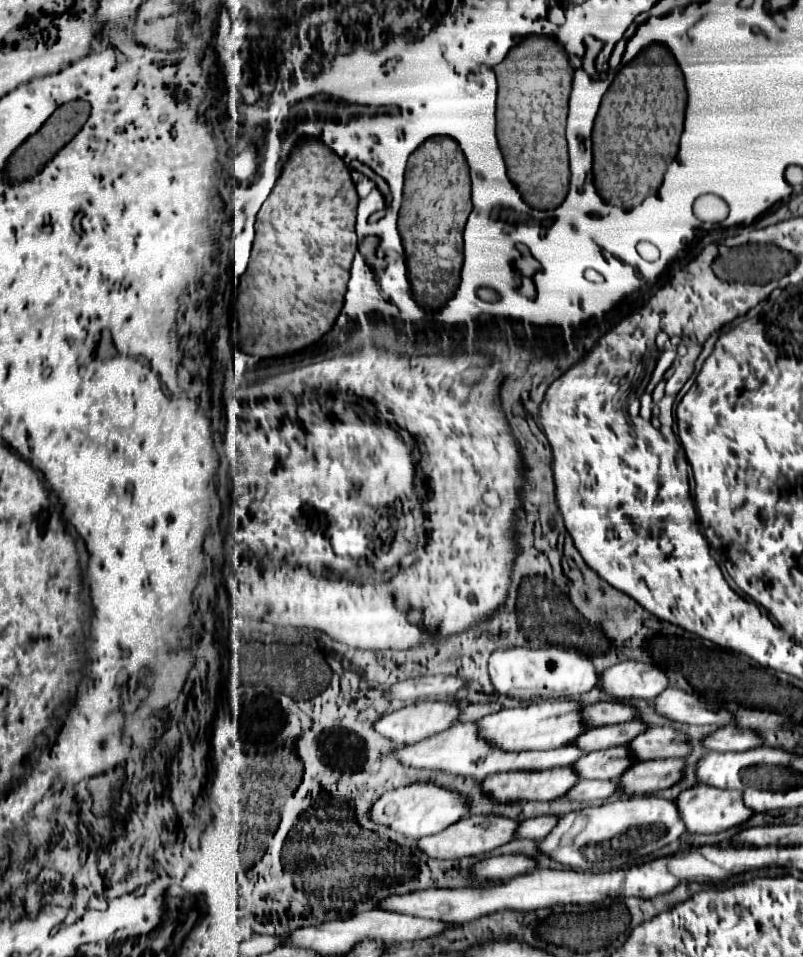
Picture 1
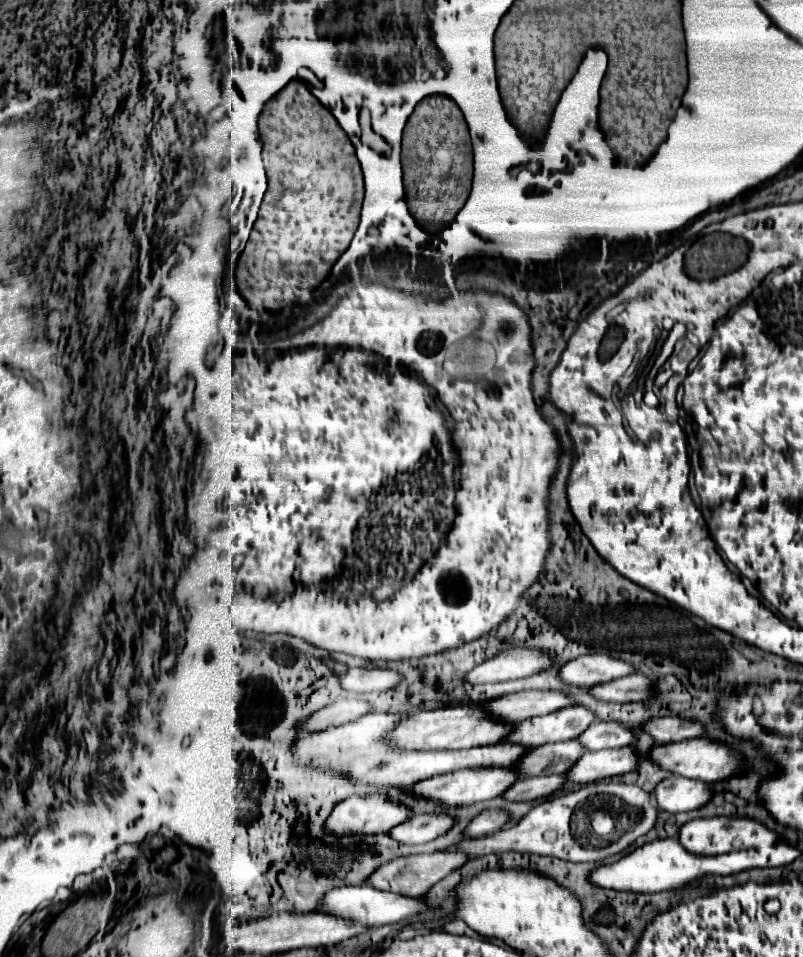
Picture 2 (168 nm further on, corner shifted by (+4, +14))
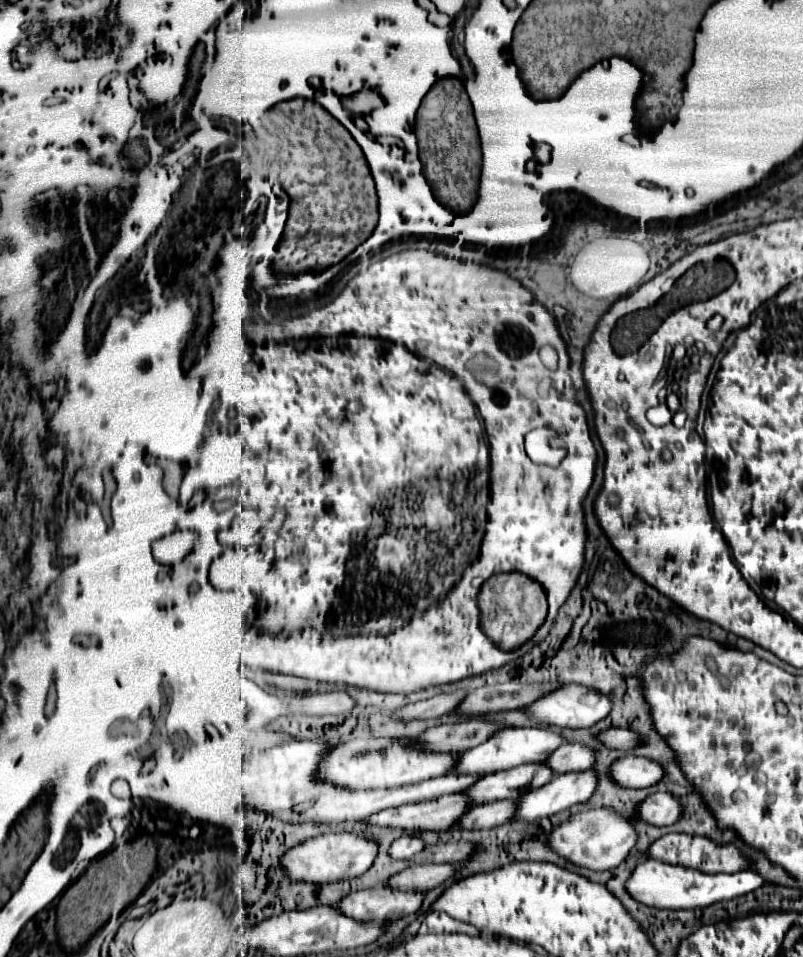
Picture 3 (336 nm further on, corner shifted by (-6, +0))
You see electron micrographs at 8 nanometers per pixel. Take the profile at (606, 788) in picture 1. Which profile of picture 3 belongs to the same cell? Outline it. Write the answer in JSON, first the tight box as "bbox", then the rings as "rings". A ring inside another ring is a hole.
{"bbox":[457,800,517,830],"rings":[[[497,800],[481,806],[473,806],[471,814],[465,814],[465,818],[457,824],[459,828],[469,828],[469,830],[485,830],[485,828],[495,828],[501,824],[507,824],[515,818],[517,812],[517,802],[515,800]]]}

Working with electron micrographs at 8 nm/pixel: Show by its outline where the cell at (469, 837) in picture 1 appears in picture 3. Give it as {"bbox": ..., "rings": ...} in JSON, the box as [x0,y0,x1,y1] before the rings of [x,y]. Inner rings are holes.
{"bbox":[389,834,425,860],"rings":[[[411,834],[411,836],[401,836],[401,838],[397,838],[397,840],[391,844],[389,854],[391,854],[391,858],[395,858],[395,860],[411,860],[415,854],[423,852],[423,848],[425,848],[425,842],[423,842],[419,836]]]}

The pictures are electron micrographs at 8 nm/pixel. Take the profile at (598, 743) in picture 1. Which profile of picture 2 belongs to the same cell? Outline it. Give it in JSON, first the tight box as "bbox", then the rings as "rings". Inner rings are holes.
{"bbox":[503,706,595,746],"rings":[[[583,706],[561,708],[559,712],[551,712],[547,716],[533,716],[531,720],[515,722],[511,728],[511,736],[503,742],[515,742],[523,746],[541,746],[549,742],[573,740],[577,738],[591,722],[595,714]]]}

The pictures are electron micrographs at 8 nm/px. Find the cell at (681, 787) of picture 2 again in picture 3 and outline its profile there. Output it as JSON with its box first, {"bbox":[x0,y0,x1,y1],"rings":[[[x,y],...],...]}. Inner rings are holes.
{"bbox":[639,792,683,826],"rings":[[[655,792],[645,802],[641,802],[639,816],[653,826],[675,824],[683,814],[679,800],[669,792]]]}

